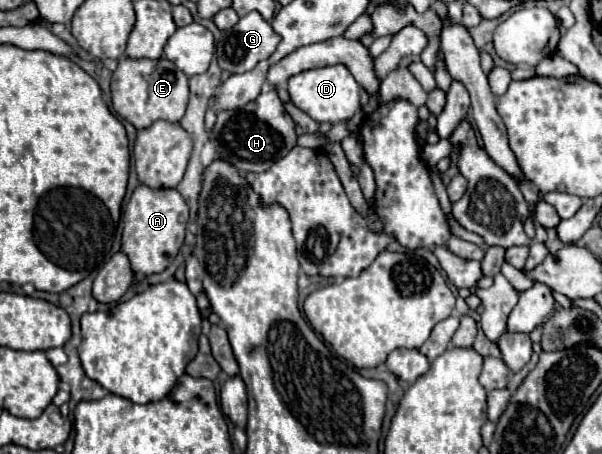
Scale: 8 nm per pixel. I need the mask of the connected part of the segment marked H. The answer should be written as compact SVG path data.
M275 88L269 92L261 92L243 108L219 112L211 138L217 148L215 158L229 160L229 164L233 164L241 172L241 176L247 172L265 172L269 166L281 160L297 142L293 118L285 112L285 106L279 100Z

